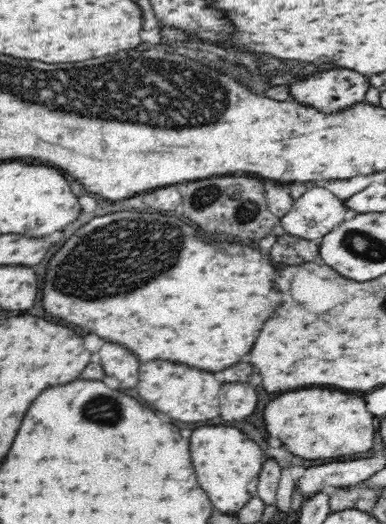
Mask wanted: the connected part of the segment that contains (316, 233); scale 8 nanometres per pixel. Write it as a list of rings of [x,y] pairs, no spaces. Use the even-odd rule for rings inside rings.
[[[323,187],[306,189],[295,200],[289,213],[280,218],[287,234],[299,239],[320,242],[337,225],[353,219],[356,212],[346,207],[331,191]]]

